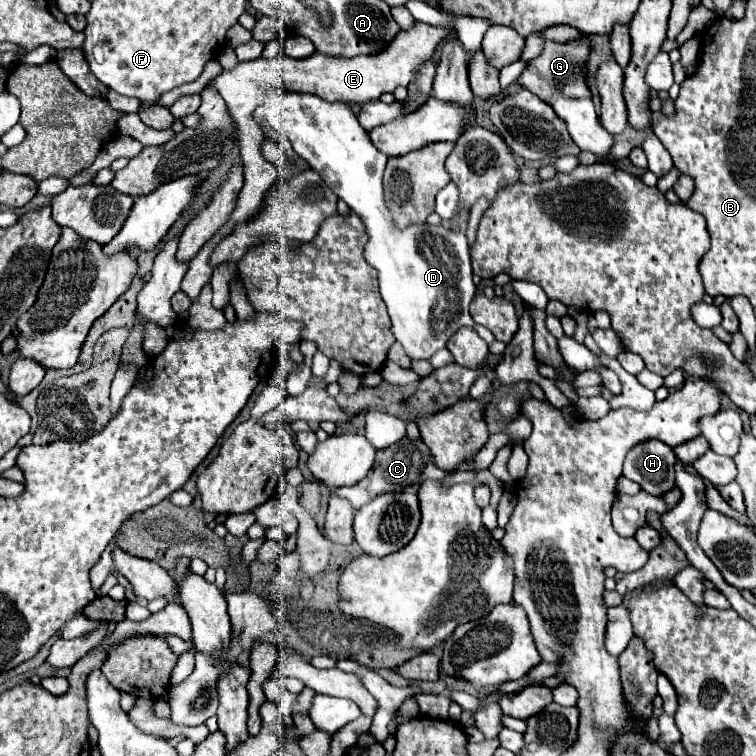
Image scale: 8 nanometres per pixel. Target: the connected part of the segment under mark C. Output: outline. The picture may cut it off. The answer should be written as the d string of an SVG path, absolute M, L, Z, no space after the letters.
M403 437L401 441L381 449L377 453L375 467L369 471L369 475L365 479L361 479L359 483L355 483L351 487L335 489L335 493L345 495L345 499L349 499L355 509L359 509L359 507L363 507L363 503L371 501L381 491L409 491L409 493L417 493L417 489L423 483L423 479L445 479L445 477L447 477L447 471L443 471L443 469L439 469L435 465L435 459L433 459L429 447L421 439L413 441L409 437Z

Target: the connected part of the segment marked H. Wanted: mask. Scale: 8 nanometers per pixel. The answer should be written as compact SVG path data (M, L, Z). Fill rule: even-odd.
M647 439L631 447L625 457L623 475L651 495L663 495L675 487L675 453L659 439Z

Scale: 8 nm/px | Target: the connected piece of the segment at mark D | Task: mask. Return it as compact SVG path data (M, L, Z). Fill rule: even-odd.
M281 89L269 91L261 107L269 121L281 121L295 153L307 159L325 185L365 223L369 235L365 259L379 273L381 297L391 317L391 331L407 355L411 359L429 359L435 351L447 345L457 329L465 325L473 325L488 344L495 341L493 334L473 323L469 315L469 303L473 301L477 287L471 273L465 225L461 233L429 223L409 225L405 229L395 225L383 195L387 155L373 145L351 107L347 103L329 103L311 93L285 93Z

